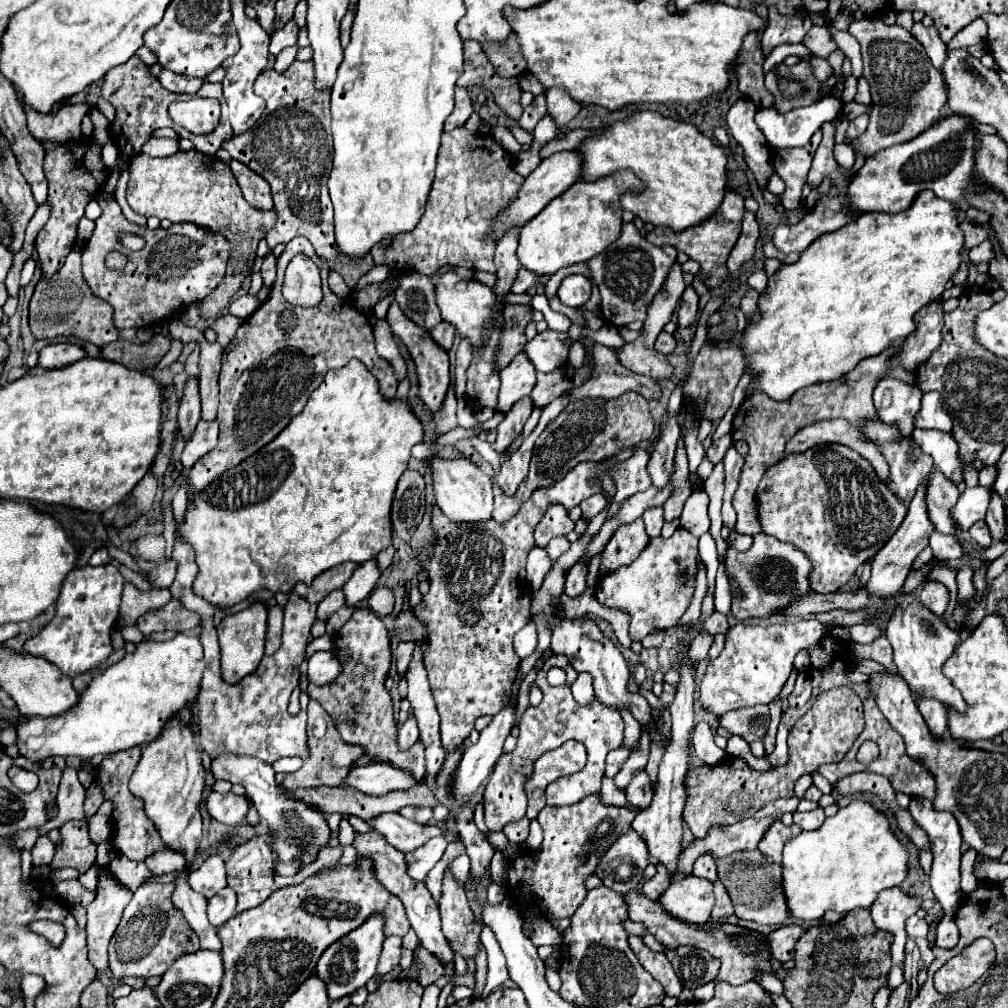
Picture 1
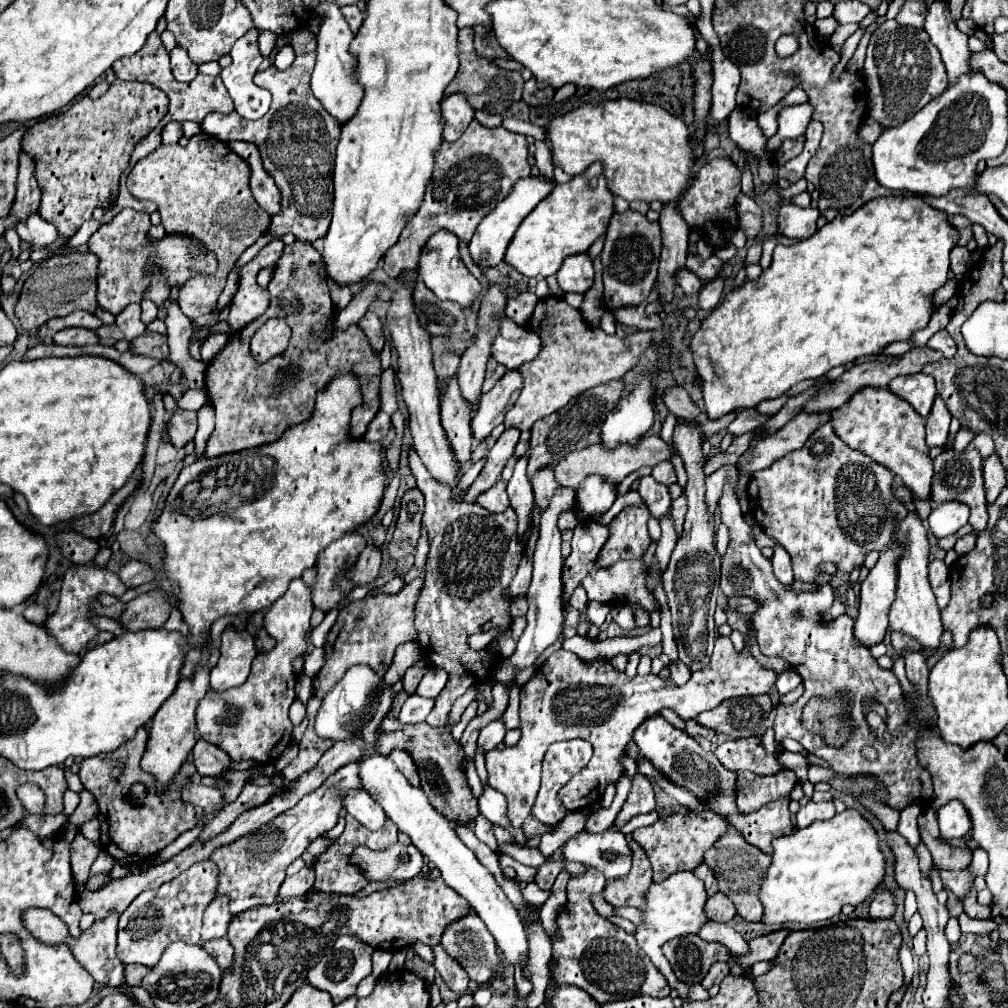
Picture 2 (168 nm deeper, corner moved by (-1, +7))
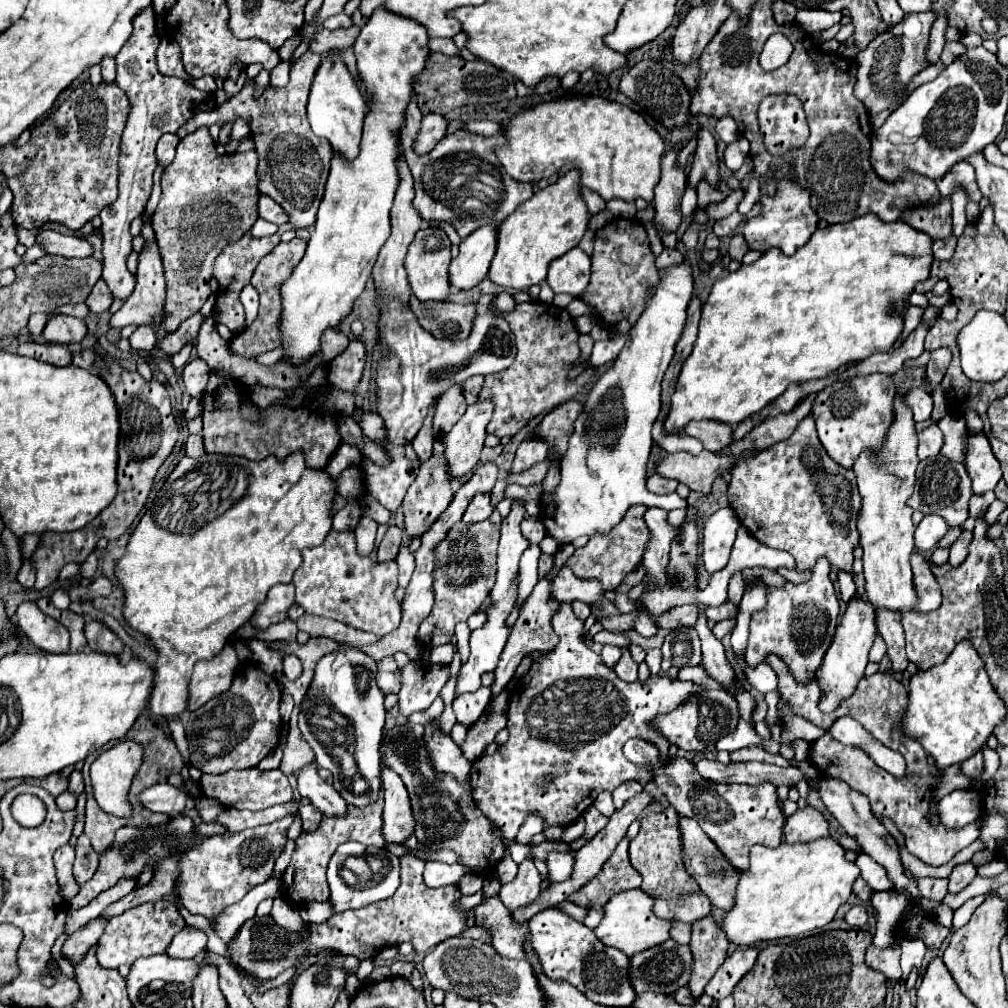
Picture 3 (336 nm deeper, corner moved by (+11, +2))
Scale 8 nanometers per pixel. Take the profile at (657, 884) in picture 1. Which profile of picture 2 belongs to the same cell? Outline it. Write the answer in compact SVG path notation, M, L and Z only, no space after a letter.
M705 810L701 814L671 814L667 818L659 818L651 826L637 828L633 832L633 840L645 850L647 858L651 860L653 880L663 882L675 872L695 870L703 862L705 850L717 840L717 836L721 836L721 832L727 832L729 828L729 822L711 810Z

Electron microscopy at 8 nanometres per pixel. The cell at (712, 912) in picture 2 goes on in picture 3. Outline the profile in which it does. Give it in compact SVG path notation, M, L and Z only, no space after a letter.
M713 915L703 917L701 921L693 923L693 935L691 935L691 951L693 951L693 973L689 981L689 989L693 997L703 995L703 987L713 977L717 967L727 957L729 941L725 933L721 933L719 923L713 919Z

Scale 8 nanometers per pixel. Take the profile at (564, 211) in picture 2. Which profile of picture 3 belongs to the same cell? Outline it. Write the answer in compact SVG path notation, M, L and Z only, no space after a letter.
M571 169L557 183L539 189L529 201L521 203L497 231L497 253L489 267L489 279L501 287L529 289L547 277L549 263L571 251L583 239L589 225L589 211L581 195L581 171Z

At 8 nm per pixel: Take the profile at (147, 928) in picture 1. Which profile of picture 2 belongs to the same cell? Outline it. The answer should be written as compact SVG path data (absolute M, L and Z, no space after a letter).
M209 860L193 864L181 872L181 876L165 882L157 890L145 890L139 894L129 908L119 916L119 940L117 940L117 958L123 964L143 964L153 966L161 958L161 952L175 940L187 944L199 944L201 916L207 904L217 892L217 866Z

